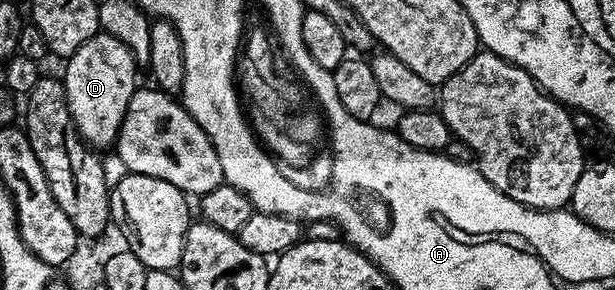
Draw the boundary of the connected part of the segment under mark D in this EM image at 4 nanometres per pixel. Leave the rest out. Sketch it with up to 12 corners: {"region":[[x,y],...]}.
{"region":[[98,31],[64,64],[82,140],[116,145],[139,84],[133,52]]}

